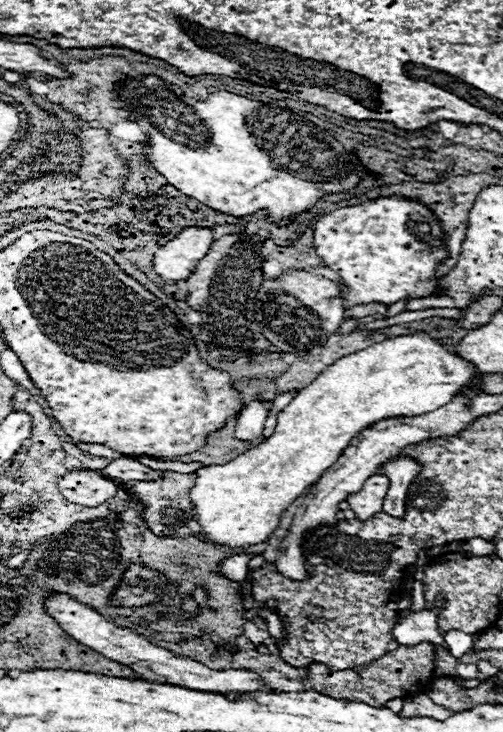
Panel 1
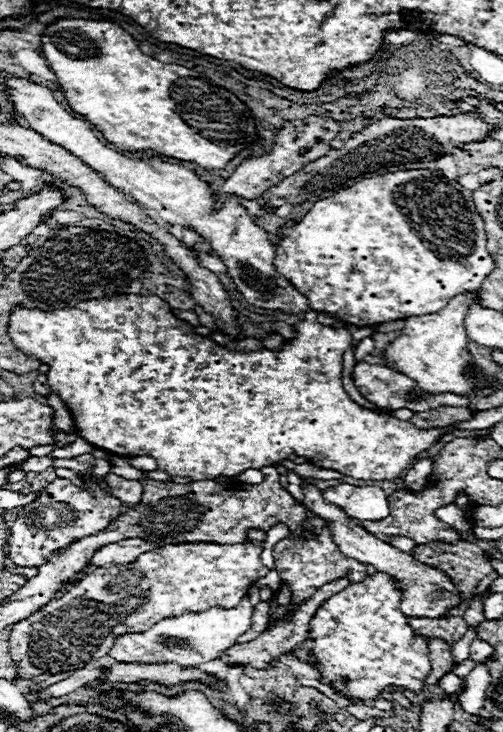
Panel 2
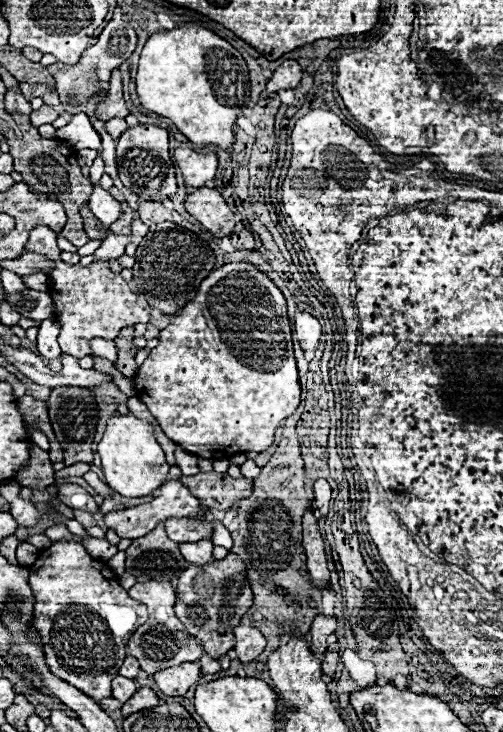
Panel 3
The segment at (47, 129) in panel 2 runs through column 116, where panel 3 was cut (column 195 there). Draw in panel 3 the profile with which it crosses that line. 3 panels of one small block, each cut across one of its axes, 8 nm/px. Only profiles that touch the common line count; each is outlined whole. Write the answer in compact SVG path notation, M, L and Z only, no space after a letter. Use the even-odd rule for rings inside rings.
M180 144L174 150L174 160L176 160L178 168L182 170L186 186L200 188L208 180L214 180L214 174L218 168L218 160L216 160L214 152L204 154L204 152L190 148L188 144Z

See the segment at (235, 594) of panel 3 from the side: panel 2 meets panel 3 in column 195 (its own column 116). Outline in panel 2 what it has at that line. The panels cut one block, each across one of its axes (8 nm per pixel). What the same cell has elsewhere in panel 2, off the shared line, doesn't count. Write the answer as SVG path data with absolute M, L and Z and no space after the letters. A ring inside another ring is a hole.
M252 530L250 542L242 544L214 544L214 542L186 542L166 544L154 548L134 564L96 568L84 580L76 582L62 598L54 598L34 612L30 618L14 624L10 632L10 656L16 662L18 678L34 680L40 674L70 674L72 668L80 668L80 662L96 662L108 654L114 638L126 632L142 632L160 622L166 616L182 616L188 612L202 612L212 606L236 606L252 582L264 578L270 570L262 564L260 552L266 542L266 532Z

